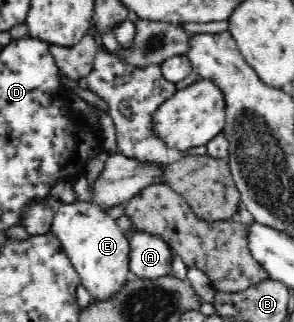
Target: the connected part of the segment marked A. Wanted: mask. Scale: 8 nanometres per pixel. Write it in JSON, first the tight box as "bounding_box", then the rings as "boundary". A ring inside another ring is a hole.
{"bounding_box":[129,231,171,280],"boundary":[[[138,231],[129,237],[130,272],[140,279],[155,280],[170,274],[171,246],[162,237]]]}

